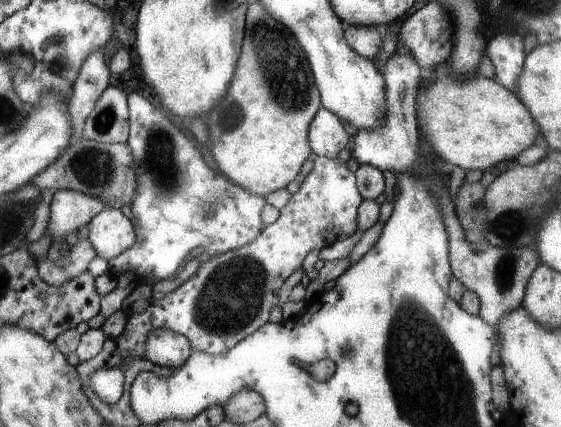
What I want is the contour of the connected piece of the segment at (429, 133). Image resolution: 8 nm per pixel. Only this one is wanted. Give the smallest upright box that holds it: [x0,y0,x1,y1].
[415,70,539,172]

